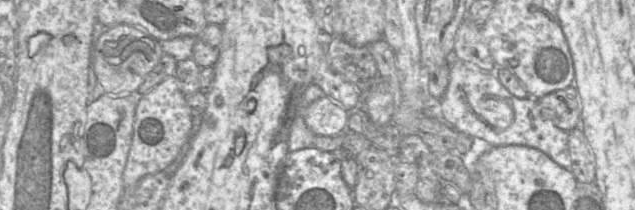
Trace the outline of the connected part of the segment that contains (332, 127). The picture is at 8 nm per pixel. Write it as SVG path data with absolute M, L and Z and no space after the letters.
M308 85L306 100L297 111L305 126L316 136L336 136L348 131L350 111L331 97L321 97L320 88Z

